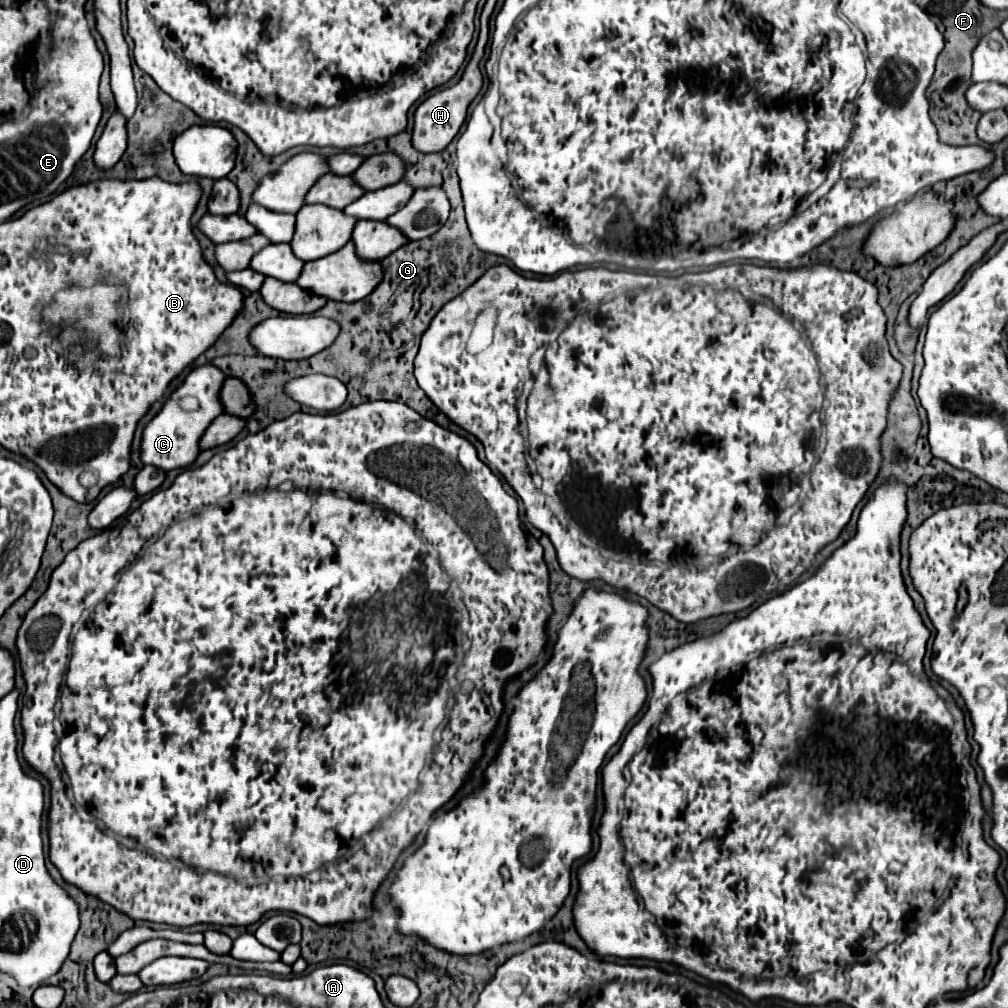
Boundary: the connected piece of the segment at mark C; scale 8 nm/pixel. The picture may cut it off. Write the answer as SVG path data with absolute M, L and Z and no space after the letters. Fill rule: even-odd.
M203 365L189 373L187 381L173 393L173 397L163 405L159 415L149 421L143 433L143 449L141 459L145 465L155 465L163 471L181 469L191 465L199 455L199 439L211 421L221 415L221 403L217 403L217 391L221 391L221 383L225 381L225 373L219 367ZM189 399L189 409L183 407L183 401Z

